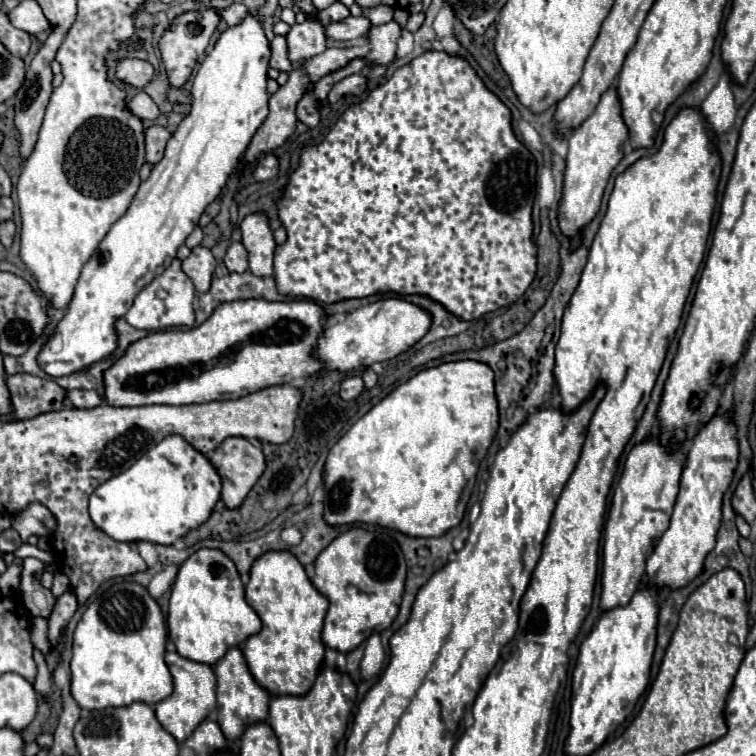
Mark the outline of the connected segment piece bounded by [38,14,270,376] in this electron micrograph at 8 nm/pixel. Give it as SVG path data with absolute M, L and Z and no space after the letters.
M254 14L220 34L214 50L194 76L190 114L184 116L168 140L164 158L152 168L150 178L140 184L126 214L110 228L82 268L68 314L38 354L38 364L46 374L66 376L114 352L114 320L122 318L134 296L170 266L178 248L194 230L206 206L220 194L252 136L266 120L268 60L270 44Z

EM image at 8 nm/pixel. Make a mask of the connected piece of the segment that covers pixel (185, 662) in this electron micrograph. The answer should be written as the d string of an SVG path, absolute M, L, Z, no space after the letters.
M168 652L166 664L174 678L174 692L166 700L158 702L154 706L154 710L156 710L156 718L160 714L158 720L164 726L164 730L170 732L178 742L182 742L194 732L194 728L196 728L196 724L200 724L200 720L204 720L216 712L216 676L214 676L212 666L182 658L178 652Z

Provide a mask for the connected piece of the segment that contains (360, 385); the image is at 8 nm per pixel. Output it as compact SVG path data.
M350 376L342 382L340 386L340 398L342 400L354 400L360 396L360 392L364 390L364 382L360 376Z

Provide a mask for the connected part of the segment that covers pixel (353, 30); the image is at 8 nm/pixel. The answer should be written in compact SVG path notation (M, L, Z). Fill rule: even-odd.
M348 16L336 24L326 26L326 36L338 42L348 42L348 40L356 40L356 38L366 38L372 30L372 22L366 16Z

